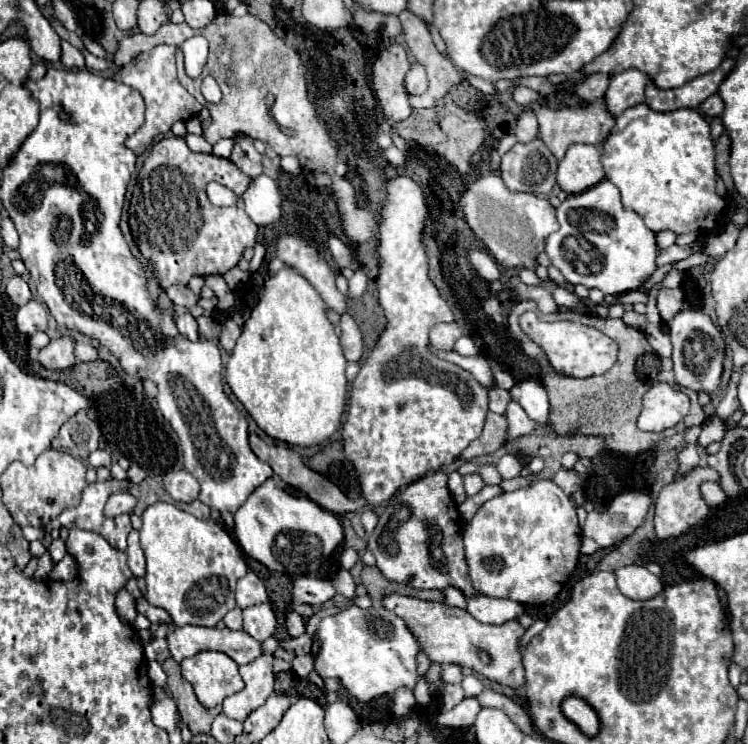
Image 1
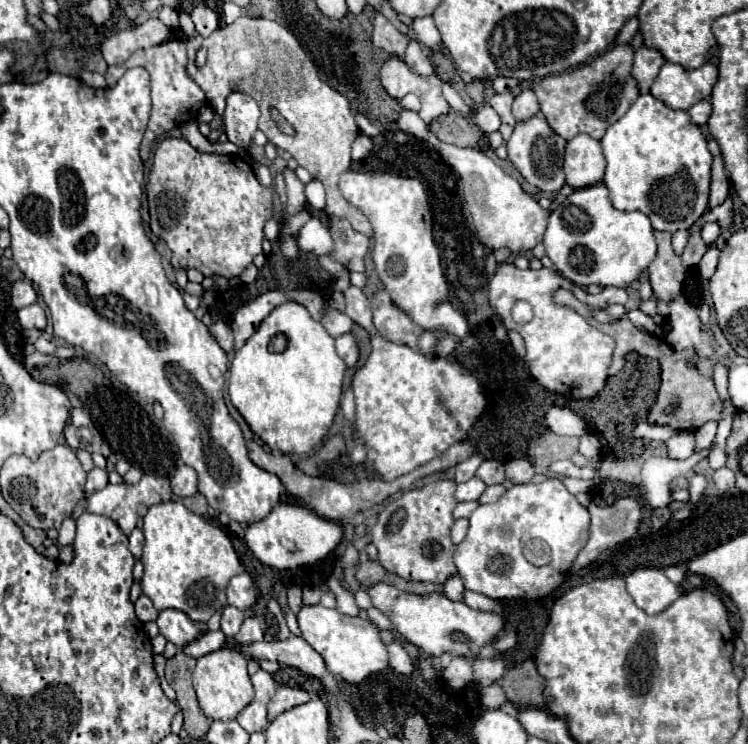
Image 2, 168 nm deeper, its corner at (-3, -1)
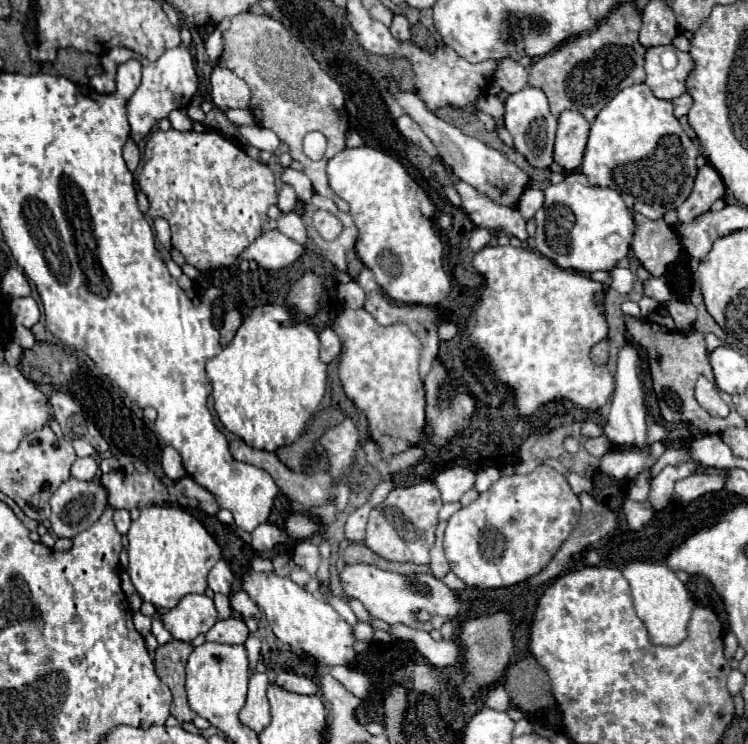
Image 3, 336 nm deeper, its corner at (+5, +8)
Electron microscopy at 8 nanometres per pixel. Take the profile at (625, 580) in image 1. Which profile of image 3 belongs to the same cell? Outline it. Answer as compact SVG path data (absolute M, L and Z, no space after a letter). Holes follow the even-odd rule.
M634 561L622 569L622 575L630 583L636 615L646 623L650 639L656 645L676 645L686 637L686 623L692 609L692 597L684 583L674 575L674 571L660 563Z

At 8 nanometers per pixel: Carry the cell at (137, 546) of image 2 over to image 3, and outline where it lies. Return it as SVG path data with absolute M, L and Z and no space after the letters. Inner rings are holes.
M116 509L114 511L114 523L116 523L116 529L122 533L122 535L126 535L128 533L128 529L130 529L130 513L126 511L126 509Z

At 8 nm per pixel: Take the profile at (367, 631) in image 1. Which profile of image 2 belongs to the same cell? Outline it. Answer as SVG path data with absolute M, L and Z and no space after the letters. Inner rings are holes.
M322 604L314 606L300 606L296 614L298 628L302 638L324 658L328 670L348 684L362 684L370 674L382 672L388 668L388 650L386 644L380 640L380 628L360 616L352 618L340 614L336 608L326 608Z

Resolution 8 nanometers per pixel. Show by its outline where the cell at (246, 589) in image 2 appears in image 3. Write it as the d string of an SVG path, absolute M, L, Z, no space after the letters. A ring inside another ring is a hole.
M220 559L220 561L210 569L210 575L208 575L208 587L210 587L214 593L230 595L232 583L234 583L234 573L232 573L230 565L228 565L224 559Z

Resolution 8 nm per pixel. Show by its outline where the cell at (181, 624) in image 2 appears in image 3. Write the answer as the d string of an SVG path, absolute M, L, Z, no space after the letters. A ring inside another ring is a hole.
M186 595L160 619L174 639L190 643L216 623L216 609L206 595Z

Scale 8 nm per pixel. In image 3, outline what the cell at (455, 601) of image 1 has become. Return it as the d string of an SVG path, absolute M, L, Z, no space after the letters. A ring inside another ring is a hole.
M440 521L438 529L436 529L436 545L432 549L432 561L430 561L430 571L436 579L444 579L446 573L450 571L450 565L444 557L444 551L442 551L442 537L444 537L444 529L446 529L446 521Z

